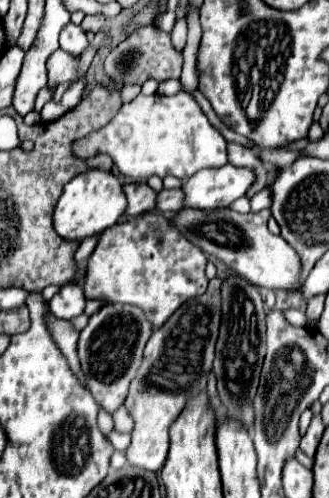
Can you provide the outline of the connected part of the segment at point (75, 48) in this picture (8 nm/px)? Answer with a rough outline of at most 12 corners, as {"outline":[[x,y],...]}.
{"outline":[[69,23],[61,31],[61,49],[79,57],[87,47],[83,29]]}

